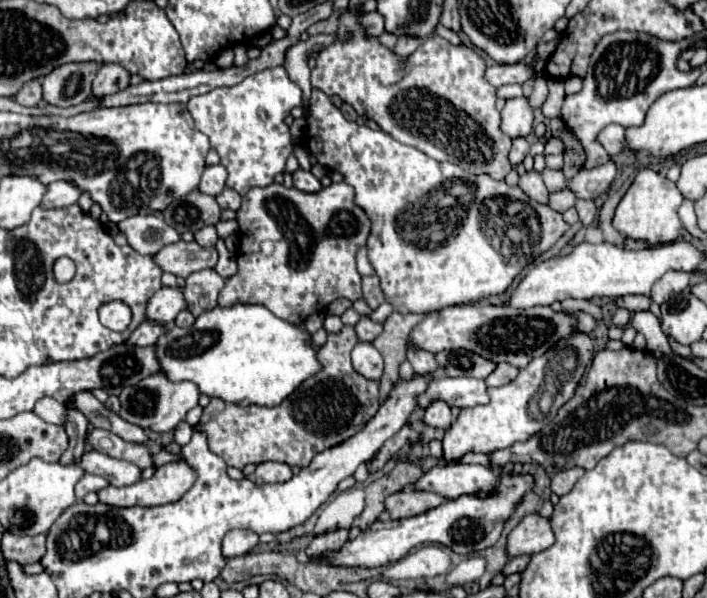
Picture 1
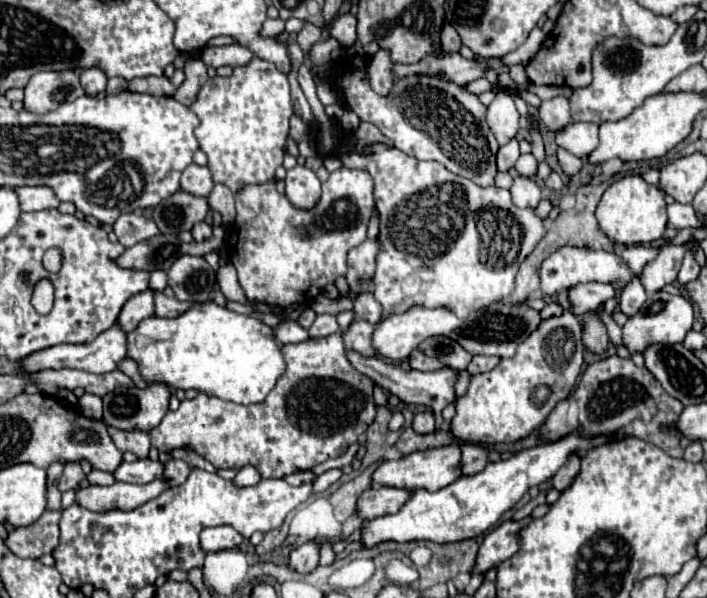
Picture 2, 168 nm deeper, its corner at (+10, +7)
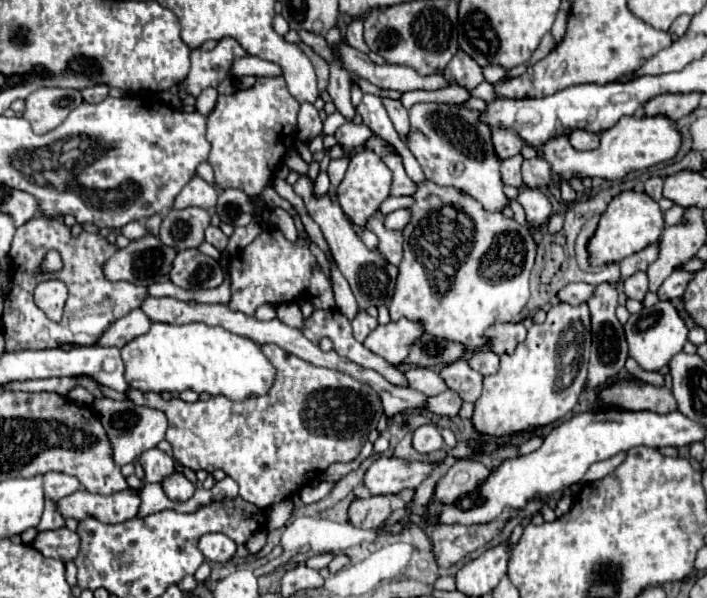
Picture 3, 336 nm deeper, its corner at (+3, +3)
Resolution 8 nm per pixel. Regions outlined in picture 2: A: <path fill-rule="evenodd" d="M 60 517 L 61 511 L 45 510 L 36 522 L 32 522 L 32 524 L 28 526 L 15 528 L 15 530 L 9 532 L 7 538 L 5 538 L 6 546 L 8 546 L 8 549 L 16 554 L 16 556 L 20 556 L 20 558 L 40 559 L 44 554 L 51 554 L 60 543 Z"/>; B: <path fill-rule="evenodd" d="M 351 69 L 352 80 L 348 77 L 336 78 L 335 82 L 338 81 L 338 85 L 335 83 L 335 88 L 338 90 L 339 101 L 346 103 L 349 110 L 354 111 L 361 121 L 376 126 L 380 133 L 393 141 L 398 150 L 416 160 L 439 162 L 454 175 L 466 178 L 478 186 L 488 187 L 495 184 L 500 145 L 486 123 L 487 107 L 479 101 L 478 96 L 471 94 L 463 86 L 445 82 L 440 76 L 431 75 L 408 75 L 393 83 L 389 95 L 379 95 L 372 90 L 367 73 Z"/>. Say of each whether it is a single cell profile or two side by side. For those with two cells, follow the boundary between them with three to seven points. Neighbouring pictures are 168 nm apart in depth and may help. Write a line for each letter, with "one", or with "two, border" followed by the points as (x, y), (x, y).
A: one
B: one

